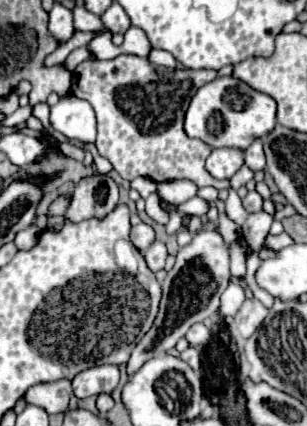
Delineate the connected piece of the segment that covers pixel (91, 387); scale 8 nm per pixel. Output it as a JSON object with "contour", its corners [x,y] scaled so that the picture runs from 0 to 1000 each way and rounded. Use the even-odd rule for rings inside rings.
{"contour":[[[332,854],[332,859],[300,859],[235,892],[241,925],[257,937],[283,934],[296,927],[322,927],[332,920],[358,925],[391,892],[391,869],[371,854]]]}

